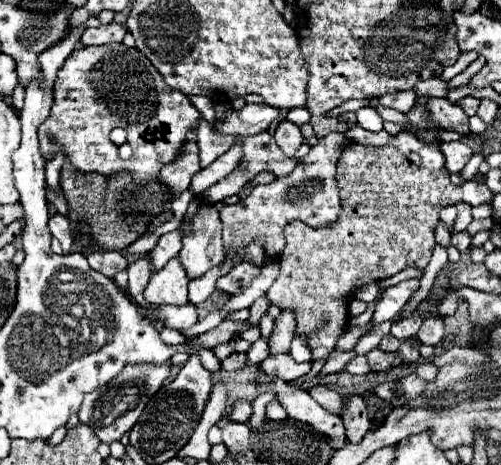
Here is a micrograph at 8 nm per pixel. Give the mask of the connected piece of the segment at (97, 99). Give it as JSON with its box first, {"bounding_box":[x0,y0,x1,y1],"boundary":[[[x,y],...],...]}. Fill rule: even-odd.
{"bounding_box":[39,43,201,185],"boundary":[[[107,43],[99,47],[79,47],[67,57],[57,73],[51,113],[39,127],[39,147],[45,159],[63,151],[65,159],[71,161],[77,171],[101,175],[129,173],[135,185],[145,185],[149,179],[155,179],[167,163],[179,157],[183,139],[187,131],[199,127],[201,113],[187,95],[167,87],[159,71],[155,71],[145,57],[141,57],[143,61],[135,59],[133,49],[135,47],[123,43]],[[121,81],[139,83],[129,83],[123,91],[119,89]],[[115,127],[127,131],[127,143],[133,147],[129,159],[121,159],[117,145],[109,139]]]}

